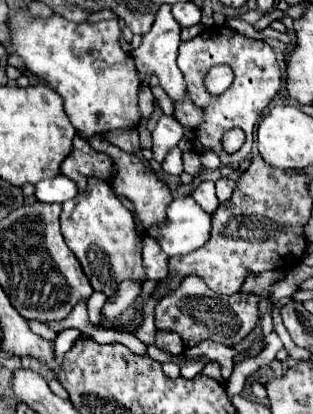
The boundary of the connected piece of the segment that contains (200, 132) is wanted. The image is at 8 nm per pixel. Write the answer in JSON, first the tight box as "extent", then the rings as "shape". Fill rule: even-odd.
{"extent":[177,25,281,165],"shape":[[[213,25],[213,27],[207,27],[195,39],[181,41],[179,53],[177,53],[177,65],[183,73],[183,77],[187,77],[187,97],[197,107],[203,109],[203,121],[193,131],[193,139],[191,139],[193,149],[197,153],[215,151],[223,165],[235,165],[235,163],[247,159],[252,150],[255,123],[261,117],[263,109],[269,105],[269,101],[277,95],[281,71],[279,71],[279,65],[277,65],[277,59],[275,59],[271,47],[265,41],[257,41],[257,39],[241,35],[233,29],[229,29],[227,25],[221,25],[221,27]],[[215,65],[229,65],[235,73],[233,83],[219,97],[213,97],[207,91],[207,87],[203,85],[203,75],[207,75],[209,69]],[[231,127],[241,127],[245,131],[247,139],[237,153],[227,155],[221,149],[221,137]]]}

